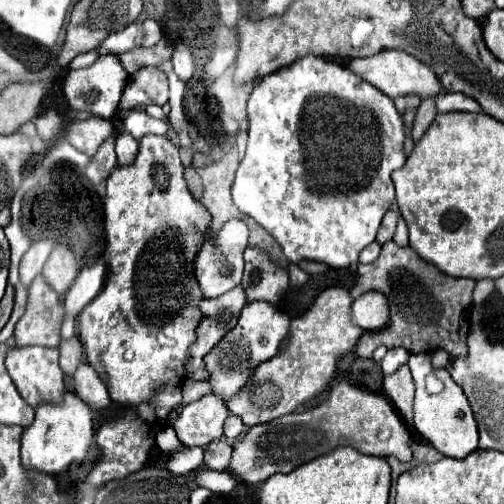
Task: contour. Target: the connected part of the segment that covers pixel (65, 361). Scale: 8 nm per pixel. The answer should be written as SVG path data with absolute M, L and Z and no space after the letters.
M72 338L68 342L60 342L60 368L66 376L72 376L82 360L82 344L78 338Z

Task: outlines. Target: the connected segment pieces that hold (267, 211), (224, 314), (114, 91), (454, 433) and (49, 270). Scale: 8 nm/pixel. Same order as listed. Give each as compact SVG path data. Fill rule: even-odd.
M306 56L306 58L296 60L290 66L284 66L280 70L264 76L254 86L246 112L248 112L248 122L250 122L250 126L248 126L248 148L246 148L246 154L244 154L240 166L238 166L236 180L232 186L234 204L244 214L254 218L262 228L266 228L280 242L286 258L294 264L298 264L302 260L322 262L322 264L328 264L332 268L348 268L348 266L356 264L360 252L370 242L374 242L378 226L382 222L382 216L386 214L386 210L390 208L390 204L394 200L394 184L390 180L390 172L394 172L396 168L402 168L406 162L406 154L402 154L404 152L404 124L402 124L402 116L394 108L392 98L382 94L378 88L368 84L364 78L356 76L346 66L340 66L340 64L326 60L326 58L320 58L320 56Z
M236 286L234 290L218 296L218 298L206 298L200 302L202 310L202 322L198 324L198 340L192 344L192 358L188 360L186 378L192 380L204 380L208 374L204 372L202 358L206 352L214 348L214 344L236 326L236 320L246 304L246 296L242 286Z
M100 56L92 66L70 70L64 78L64 96L72 110L84 110L100 118L112 118L116 114L120 96L128 84L128 72L122 68L118 56Z
M412 354L408 360L410 372L416 384L414 400L414 428L442 454L448 458L466 458L478 448L478 428L472 416L468 398L462 388L452 380L444 368L432 368L430 354Z
M56 244L56 248L52 250L50 258L42 268L44 280L54 292L64 294L72 286L76 274L78 274L78 266L74 254L64 244Z

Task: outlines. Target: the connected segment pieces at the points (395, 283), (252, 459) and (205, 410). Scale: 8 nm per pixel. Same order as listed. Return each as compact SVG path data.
M394 242L382 244L380 256L372 264L358 264L350 296L358 298L370 290L382 292L390 304L388 326L364 332L358 340L356 354L360 358L372 358L378 346L406 348L408 352L432 352L444 348L452 358L466 356L466 330L468 310L472 308L472 288L476 280L454 278L440 272L434 264L422 260L410 246L400 248Z
M340 380L324 404L302 414L286 414L278 420L252 426L244 438L236 440L228 470L238 474L246 486L258 486L272 474L288 474L300 464L326 454L336 446L352 446L354 450L372 456L392 454L400 462L410 462L412 452L408 442L408 428L382 394L366 392Z
M204 396L184 408L174 422L178 440L186 446L208 446L222 438L222 426L228 418L228 408L216 396Z

